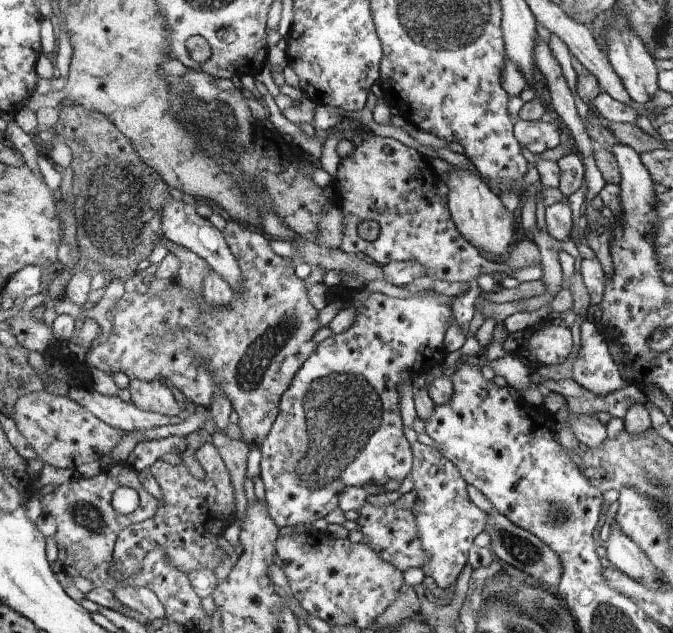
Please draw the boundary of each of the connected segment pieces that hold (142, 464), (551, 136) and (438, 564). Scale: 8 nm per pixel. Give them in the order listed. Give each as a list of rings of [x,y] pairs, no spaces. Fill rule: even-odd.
[[[171,436],[153,441],[140,441],[126,460],[137,472],[151,467],[163,454],[176,453],[181,455],[187,445],[186,436]]]
[[[546,117],[536,122],[519,119],[514,131],[522,147],[528,148],[532,154],[540,155],[560,144],[560,129],[560,124],[555,119]]]
[[[416,442],[411,445],[414,452],[414,467],[411,470],[415,489],[418,492],[412,512],[417,518],[417,531],[421,543],[431,554],[431,560],[421,567],[425,576],[434,578],[445,590],[454,587],[456,578],[468,562],[468,550],[474,538],[487,528],[489,516],[471,499],[467,481],[458,466],[452,464],[438,449]]]

